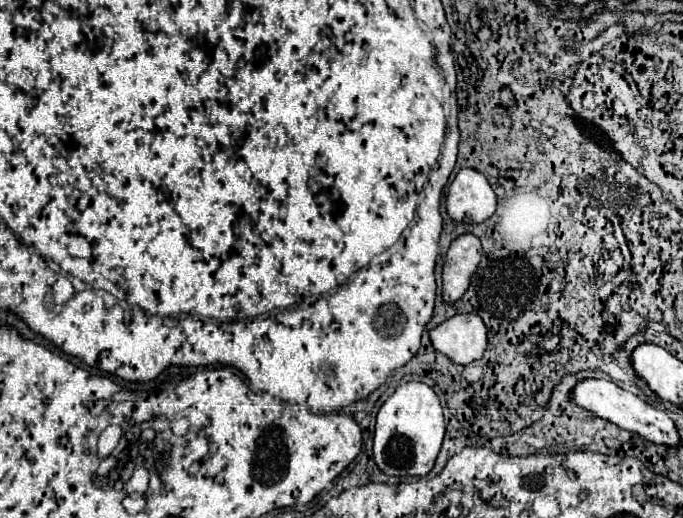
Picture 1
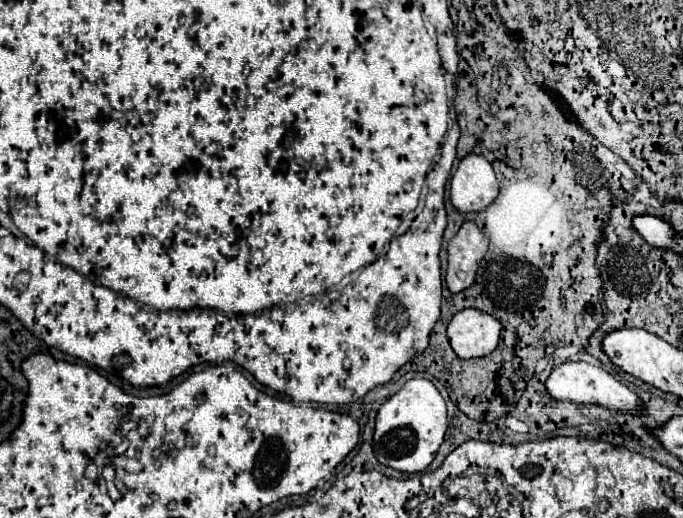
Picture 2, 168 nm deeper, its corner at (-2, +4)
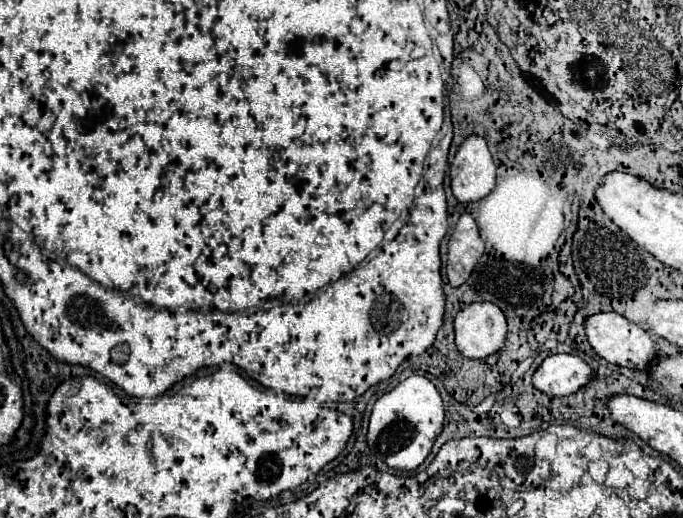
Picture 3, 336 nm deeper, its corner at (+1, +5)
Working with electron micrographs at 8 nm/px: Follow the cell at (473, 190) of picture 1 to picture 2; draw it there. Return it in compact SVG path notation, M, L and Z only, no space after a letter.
M467 154L453 178L449 188L451 204L459 212L481 212L499 194L495 172L483 154Z

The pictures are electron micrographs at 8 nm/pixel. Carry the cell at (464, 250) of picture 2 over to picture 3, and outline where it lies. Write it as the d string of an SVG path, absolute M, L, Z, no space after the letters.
M462 213L448 241L448 265L446 275L452 287L460 287L474 271L478 259L484 253L484 241L478 233L472 215Z

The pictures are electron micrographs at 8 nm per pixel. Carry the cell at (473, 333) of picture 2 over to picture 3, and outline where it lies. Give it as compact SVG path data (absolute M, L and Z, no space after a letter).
M470 303L454 319L456 347L468 359L496 353L506 339L506 319L494 303Z

